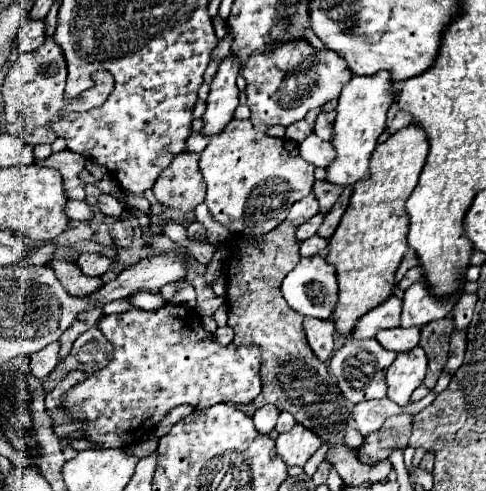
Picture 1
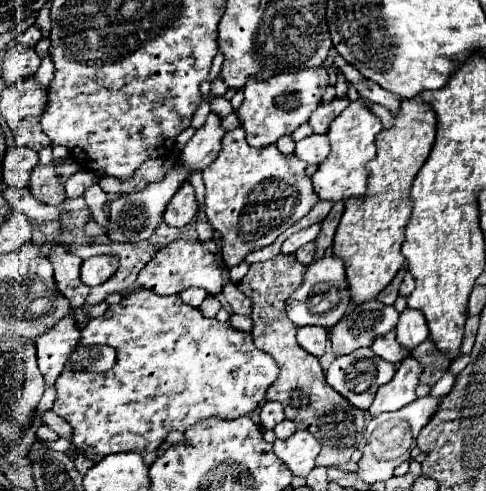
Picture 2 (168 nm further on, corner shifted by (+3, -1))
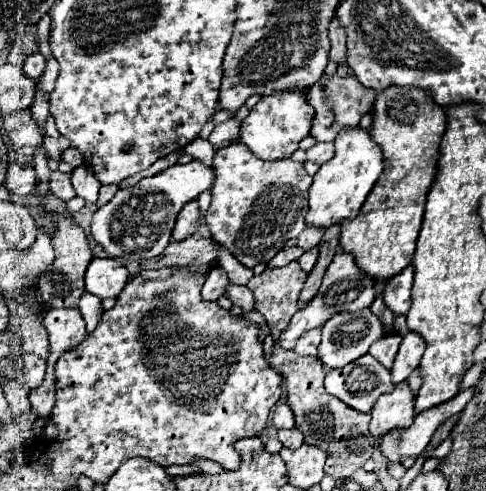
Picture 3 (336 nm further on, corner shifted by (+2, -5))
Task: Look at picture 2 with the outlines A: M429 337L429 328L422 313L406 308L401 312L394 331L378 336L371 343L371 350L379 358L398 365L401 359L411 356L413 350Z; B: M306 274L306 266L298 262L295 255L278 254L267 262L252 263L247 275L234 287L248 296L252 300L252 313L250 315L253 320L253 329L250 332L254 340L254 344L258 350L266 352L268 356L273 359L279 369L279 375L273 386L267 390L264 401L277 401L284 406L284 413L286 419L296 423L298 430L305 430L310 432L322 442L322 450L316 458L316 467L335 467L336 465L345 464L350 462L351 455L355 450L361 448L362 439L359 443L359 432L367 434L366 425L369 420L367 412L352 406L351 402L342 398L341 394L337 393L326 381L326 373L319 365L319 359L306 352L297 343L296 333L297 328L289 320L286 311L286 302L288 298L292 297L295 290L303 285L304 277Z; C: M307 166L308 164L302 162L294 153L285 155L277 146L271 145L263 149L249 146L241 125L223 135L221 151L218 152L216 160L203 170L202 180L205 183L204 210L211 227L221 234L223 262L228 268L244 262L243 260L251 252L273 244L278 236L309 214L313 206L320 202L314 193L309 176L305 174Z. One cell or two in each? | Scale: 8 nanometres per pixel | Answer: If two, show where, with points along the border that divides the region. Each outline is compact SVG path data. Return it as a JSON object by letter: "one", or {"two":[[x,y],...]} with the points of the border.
{"A":{"two":[[395,331],[395,340],[405,350],[406,356]]},"B":"one","C":"one"}

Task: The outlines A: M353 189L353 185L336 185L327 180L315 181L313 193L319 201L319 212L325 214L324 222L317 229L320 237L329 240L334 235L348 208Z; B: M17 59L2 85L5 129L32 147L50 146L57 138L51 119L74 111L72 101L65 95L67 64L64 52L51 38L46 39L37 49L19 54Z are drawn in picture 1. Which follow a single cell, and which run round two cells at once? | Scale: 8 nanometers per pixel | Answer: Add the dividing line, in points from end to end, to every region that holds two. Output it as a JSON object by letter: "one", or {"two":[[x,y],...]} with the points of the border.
{"A":{"two":[[344,186],[335,203],[325,214]]},"B":"one"}

